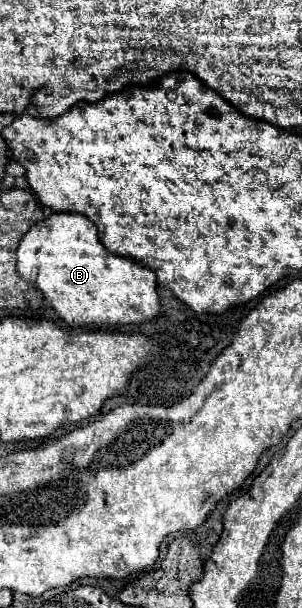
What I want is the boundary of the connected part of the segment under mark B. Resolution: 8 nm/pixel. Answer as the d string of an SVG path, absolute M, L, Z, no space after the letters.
M51 213L47 219L35 223L19 241L17 271L23 279L35 283L35 287L43 293L45 301L49 301L57 315L71 327L143 323L159 313L155 273L149 267L109 253L97 237L97 227L81 213Z

